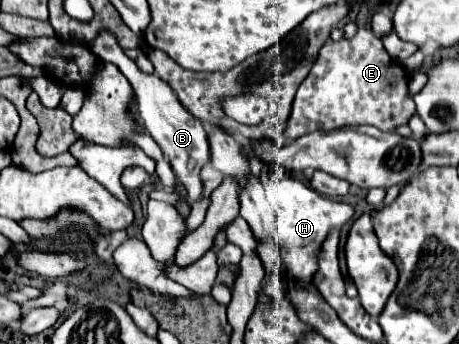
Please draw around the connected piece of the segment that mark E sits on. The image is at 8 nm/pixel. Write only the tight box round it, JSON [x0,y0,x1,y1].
[282,27,416,145]

